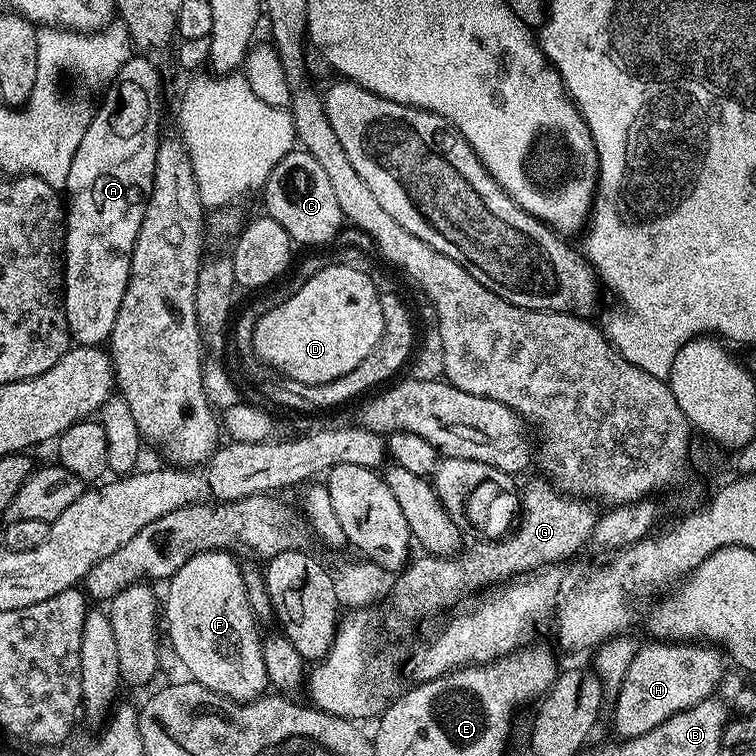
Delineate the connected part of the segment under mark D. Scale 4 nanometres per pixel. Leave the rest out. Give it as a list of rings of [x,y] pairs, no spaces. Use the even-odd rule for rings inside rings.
[[[330,262],[282,306],[276,306],[274,310],[257,318],[253,328],[251,351],[256,351],[257,358],[264,363],[261,365],[296,381],[301,386],[334,382],[334,378],[350,374],[350,370],[354,370],[354,366],[358,366],[382,338],[383,314],[380,301],[382,292],[381,289],[376,289],[376,284],[370,277],[368,272],[354,270],[354,266]]]

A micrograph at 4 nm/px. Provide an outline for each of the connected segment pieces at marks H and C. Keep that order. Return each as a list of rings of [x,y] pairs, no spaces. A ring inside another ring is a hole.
[[[651,642],[652,644],[640,644],[633,654],[633,661],[626,670],[625,678],[615,693],[616,705],[612,708],[612,724],[616,727],[616,736],[629,740],[635,736],[646,734],[654,730],[666,718],[678,714],[682,710],[690,710],[698,702],[709,699],[712,692],[720,684],[724,676],[724,664],[726,656],[721,649],[707,642]]]
[[[293,150],[274,166],[270,178],[264,183],[263,211],[297,245],[300,244],[328,244],[340,232],[340,224],[345,223],[342,210],[338,206],[338,198],[334,198],[334,189],[330,187],[330,178],[326,178],[322,166],[314,162],[309,152]]]

